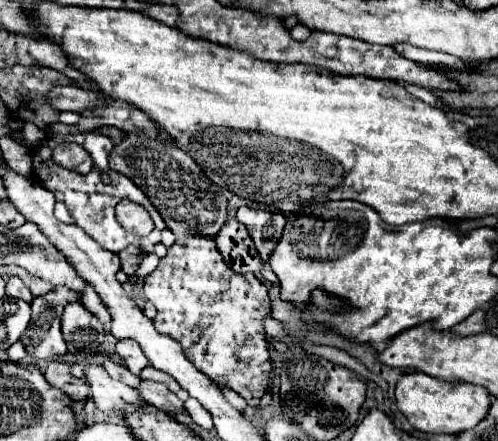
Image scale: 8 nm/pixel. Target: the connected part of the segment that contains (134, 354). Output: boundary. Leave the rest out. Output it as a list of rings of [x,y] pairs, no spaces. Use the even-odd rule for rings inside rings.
[[[119,340],[115,346],[115,352],[135,376],[139,376],[141,370],[149,366],[147,356],[143,354],[143,350],[139,348],[139,344],[135,340]]]

